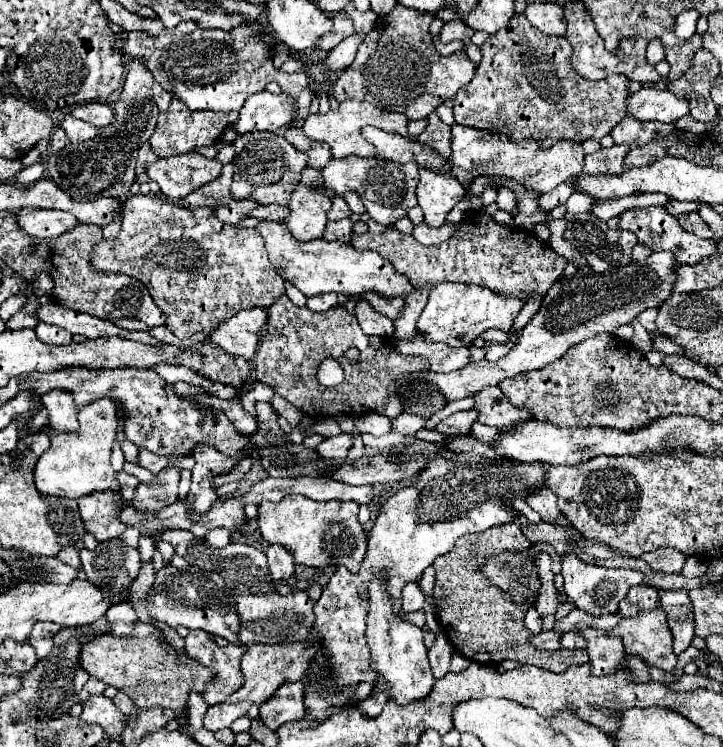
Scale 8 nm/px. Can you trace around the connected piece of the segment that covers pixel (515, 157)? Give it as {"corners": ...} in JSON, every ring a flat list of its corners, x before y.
{"corners":[[457,123,451,127,451,149,453,149,451,161,455,161,455,167,459,167,459,171,463,171,463,179,459,179,459,183,463,183,465,187,471,185,471,181,467,181,467,171,471,171,471,165,479,165,479,171,487,171,487,175,513,177,521,181,527,189,533,189,537,193,551,191,557,185,561,185,567,177,581,173,583,157,585,157,583,145,577,141,561,139,555,145,543,149,533,139,515,143,515,141,505,139,503,133,499,135,497,131,471,129,471,127,457,125]]}

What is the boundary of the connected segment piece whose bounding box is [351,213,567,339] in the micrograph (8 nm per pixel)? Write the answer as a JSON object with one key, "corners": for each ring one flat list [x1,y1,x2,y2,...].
{"corners":[[479,213,473,219,465,219,459,223,459,231,439,245,425,247,411,235,405,235,393,227,387,227,383,233,363,233,355,235,351,241,359,249,371,249,383,255,387,261,395,265,395,269,403,271,415,287,415,295,407,295,407,307,401,313,401,319,395,321,395,337,397,339,413,339,417,335,417,319,427,303,427,295,437,283,459,281,459,283,477,283,501,293,519,293,525,291,527,297,535,293,545,295,547,289,561,277,563,267,567,263,565,257,557,255,549,243,539,241,531,231,497,225,489,215]]}

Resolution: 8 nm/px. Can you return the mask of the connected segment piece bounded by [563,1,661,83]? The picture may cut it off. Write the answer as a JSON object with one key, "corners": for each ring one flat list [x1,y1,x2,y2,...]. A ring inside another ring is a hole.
{"corners":[[571,1,567,3,565,7,565,19,567,19,567,33,565,33,565,39,571,43,573,47,573,55,571,55,571,65,573,69,589,79,589,81,599,81,609,77,609,75,615,75,615,73,623,73,627,75,631,81,641,81,641,83,655,83,655,81,661,81,661,75,655,71,653,65,647,63,645,59,645,45,643,43,621,43,619,45,619,51,611,53,611,51,605,51,603,47,603,39,599,37,595,25,593,25,593,19,591,15,587,15,587,9,579,3,579,1],[627,49,633,49,633,51,627,51],[635,49,641,49,641,51,635,51]]}

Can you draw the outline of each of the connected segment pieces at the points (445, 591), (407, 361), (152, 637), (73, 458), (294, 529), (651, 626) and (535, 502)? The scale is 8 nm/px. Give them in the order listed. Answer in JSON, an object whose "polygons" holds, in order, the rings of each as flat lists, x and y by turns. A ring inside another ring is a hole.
{"polygons":[[[505,523,491,527,489,533,479,535,467,535,455,543,455,547,447,553,435,559,435,571,437,581,433,587,433,597,437,603,437,621,441,631,449,637,449,641,455,645,455,649,465,655,469,661,477,661,483,665,497,665,505,659,515,659,519,663,537,665,541,669,547,669,551,673,563,673,571,665,585,665,589,663,587,649,571,651,571,649,559,649,559,651,541,651,531,645,531,631,525,627,523,619,529,607,535,603,535,597,527,597,525,601,515,601,511,595,487,581,487,575,483,575,483,565,477,561,487,559,485,541,493,543,493,551,503,553,529,553,529,539,523,535,521,527,517,523],[471,545,477,547,477,557,471,557]],[[287,295,279,297,269,309,267,337,259,343,255,353,257,381,273,387,291,405,301,409,309,417,333,417,333,415,361,415,377,411,391,391,403,393,407,399,405,411,417,415,433,415,447,405,447,401,431,387,419,387,419,379,407,379,409,373,427,371,427,361,419,357,401,357,391,351,391,341,375,335,365,335,345,307,335,305,323,313,315,313,309,307,295,307],[347,349,359,349,361,357,355,365,343,359],[333,357,345,371,345,380,337,387,323,387,315,379,315,371,321,361]],[[101,617,91,625,61,629,59,633,55,633,53,641,55,645,61,645,67,643,73,635,89,635,91,629,99,637,83,647,81,667,85,667,85,671,91,677,97,677,103,683,127,693,139,709,151,709,151,707,171,709,179,723,179,731,185,731,185,723,189,719,189,709,187,709,189,691,191,689,195,689,197,693,205,691,205,687,213,681,209,669,199,661,191,659,185,651,177,651,175,647,171,647,163,631,147,623,137,623,135,635,131,637,113,637,113,635,103,635,103,631,107,629,107,621,105,617]],[[105,397,93,401,91,405,85,405,79,411,79,425,81,427,77,433,43,429,51,439,51,447,39,457,35,465,35,487,39,493,79,499,81,495,87,495,91,491,119,491,119,483,109,461,113,439,119,431,119,411,115,407,115,401]],[[287,495,275,503,263,501,259,505,257,525,261,537,267,543,285,545,293,553,295,563,315,569,337,565,357,573,367,549,367,539,357,521,357,513,359,505,355,501,313,501,303,495]],[[661,605,635,617,621,617,609,635,623,639,627,655,637,655,653,667,673,671,677,663,673,653,673,635,667,627,667,613]],[[547,487,539,489,537,493,533,493,533,495,531,495,531,499,525,499,525,501,527,501,535,511,539,511,539,513,541,513,541,517,543,517,543,521,545,521,545,523,557,525,557,521,565,517,565,515,561,513,561,509,557,507,557,499,555,499,553,491,551,491,551,489,547,489]]]}

